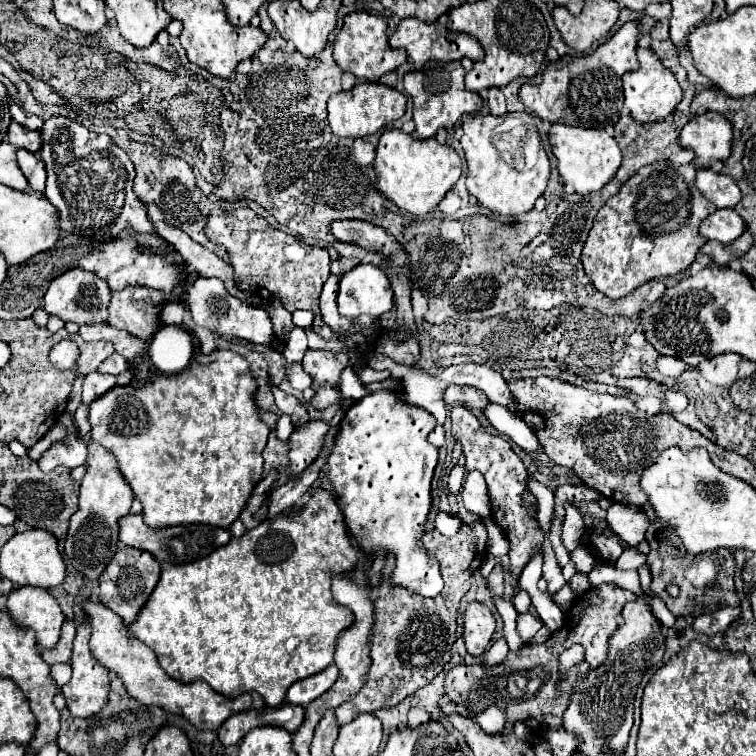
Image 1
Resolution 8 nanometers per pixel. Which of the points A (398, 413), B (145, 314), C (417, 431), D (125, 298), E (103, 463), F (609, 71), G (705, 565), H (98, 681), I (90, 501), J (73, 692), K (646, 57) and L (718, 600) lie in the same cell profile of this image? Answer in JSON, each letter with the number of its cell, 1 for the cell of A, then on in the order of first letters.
{"A":1,"B":2,"C":1,"D":2,"E":3,"F":4,"G":5,"H":6,"I":3,"J":6,"K":7,"L":5}

